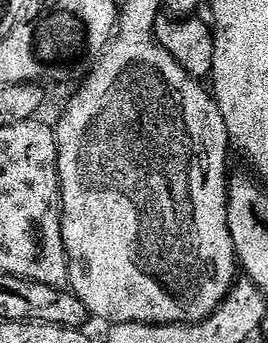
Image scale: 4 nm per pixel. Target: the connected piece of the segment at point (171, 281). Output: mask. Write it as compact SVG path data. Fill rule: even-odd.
M104 51L92 66L90 73L80 83L75 96L66 106L59 118L59 126L54 127L55 143L57 144L57 168L59 169L59 204L63 216L63 243L67 253L67 277L69 279L70 293L85 304L88 315L92 319L104 318L104 323L117 322L144 322L154 326L177 324L178 322L200 322L209 317L219 307L220 302L226 298L232 286L237 281L237 259L233 240L229 232L227 219L227 188L229 173L227 174L227 150L229 139L227 125L221 116L219 106L209 93L208 87L202 81L185 72L176 62L176 58L157 58L157 62L147 64L127 64L127 56L123 52L107 54ZM159 74L167 80L175 98L181 102L185 94L183 106L175 106L171 102L171 94L167 90L159 92L145 92L149 86L149 76L159 80Z

